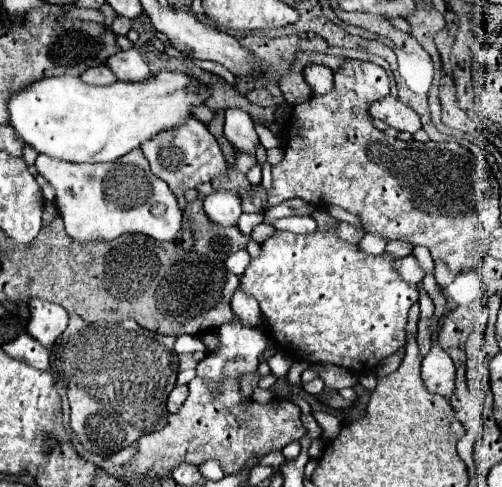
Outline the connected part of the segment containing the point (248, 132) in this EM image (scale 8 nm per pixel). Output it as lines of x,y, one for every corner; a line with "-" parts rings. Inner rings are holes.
226,110
226,124
224,124
224,134
228,142
236,150
244,152
254,152
258,144
258,136
254,132
254,122
252,118
242,112
242,110

